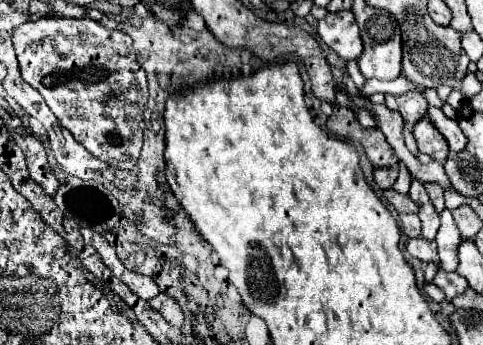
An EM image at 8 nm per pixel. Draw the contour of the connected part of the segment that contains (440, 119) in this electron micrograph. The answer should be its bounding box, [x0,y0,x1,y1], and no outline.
[427,108,467,154]

